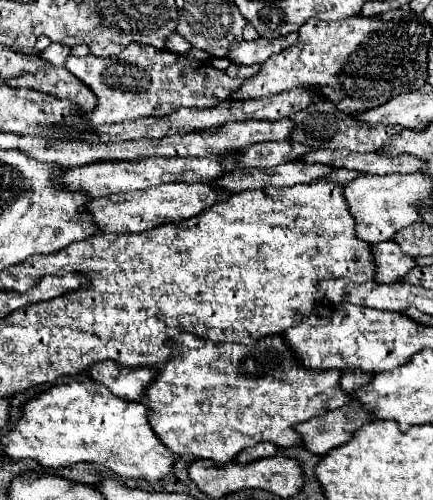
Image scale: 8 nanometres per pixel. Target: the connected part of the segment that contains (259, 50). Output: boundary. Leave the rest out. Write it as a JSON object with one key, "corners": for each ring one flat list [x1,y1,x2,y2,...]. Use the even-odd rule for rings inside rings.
{"corners":[[290,34,284,38,276,38,276,40,266,40,266,38,258,38,252,42,236,42,232,44,228,58,236,64,264,64,272,54,278,54,286,48,290,48,294,42,298,42,298,34]]}

